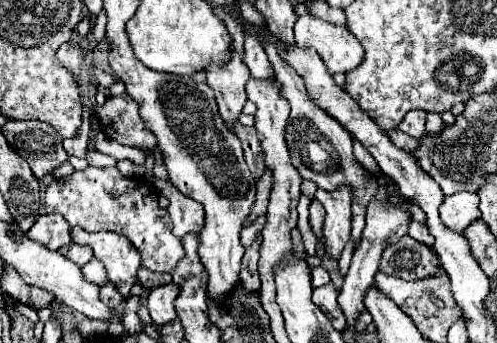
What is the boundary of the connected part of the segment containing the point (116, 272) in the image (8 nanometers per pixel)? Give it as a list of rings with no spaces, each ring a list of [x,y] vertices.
[[[75,227],[71,231],[71,239],[93,249],[95,257],[103,263],[109,281],[123,297],[127,297],[129,289],[137,283],[137,269],[141,267],[141,255],[137,253],[137,249],[121,235],[111,231],[89,233],[81,227]]]

